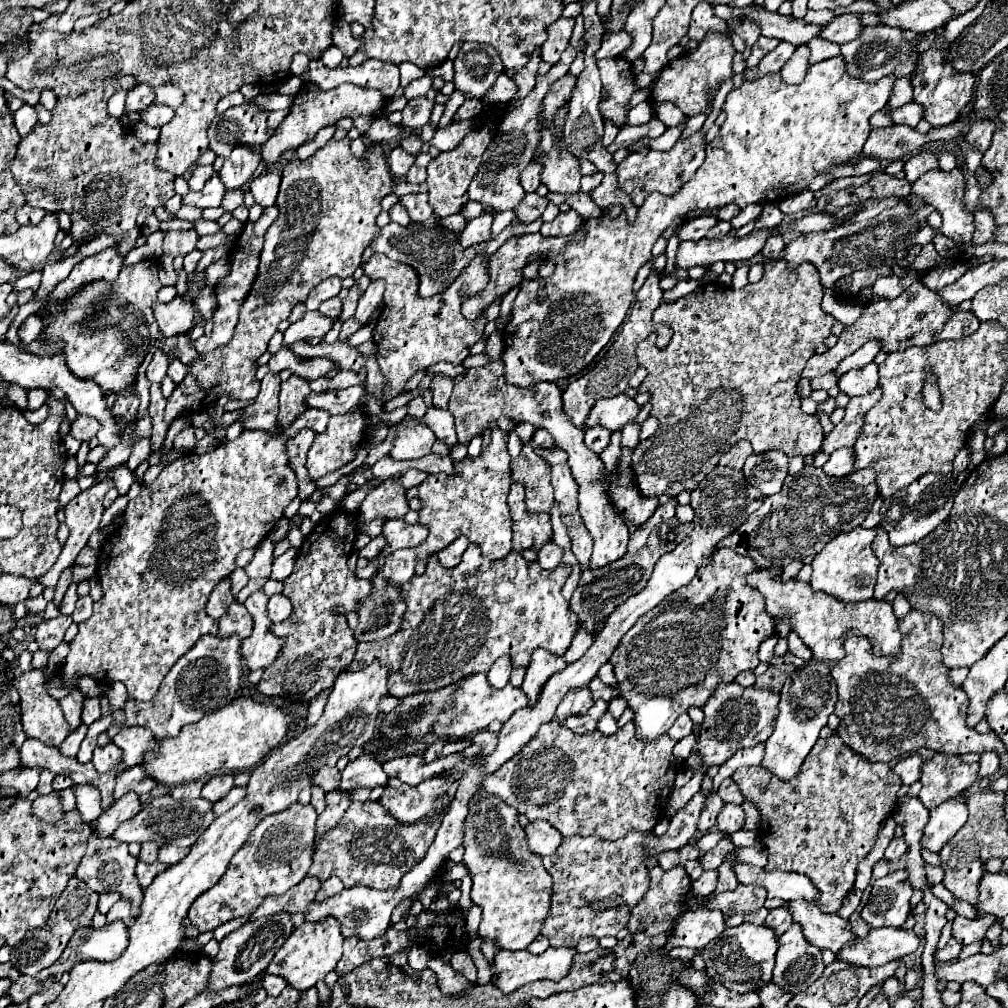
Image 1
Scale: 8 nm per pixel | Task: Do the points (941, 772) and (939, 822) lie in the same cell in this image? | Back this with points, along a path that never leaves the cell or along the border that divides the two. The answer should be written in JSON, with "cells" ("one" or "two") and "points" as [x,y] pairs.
{"cells":"two","points":[[929,811],[937,808],[944,800],[953,799],[954,796],[961,795],[962,792],[966,791]]}

